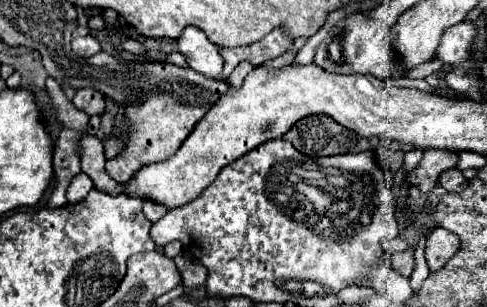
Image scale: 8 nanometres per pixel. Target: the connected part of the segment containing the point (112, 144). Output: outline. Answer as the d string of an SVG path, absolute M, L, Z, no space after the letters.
M108 138L108 140L104 140L104 150L106 150L106 158L108 158L108 160L114 158L122 148L124 148L124 142L118 140L118 138Z

